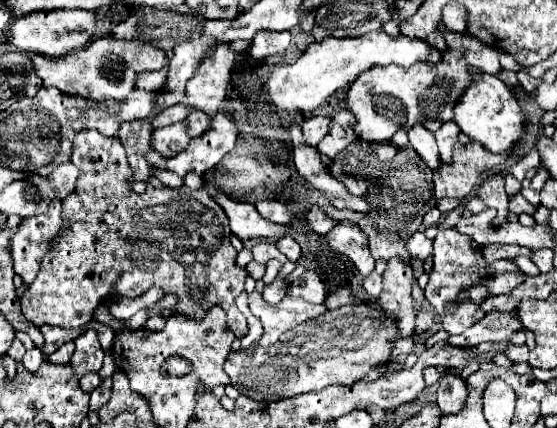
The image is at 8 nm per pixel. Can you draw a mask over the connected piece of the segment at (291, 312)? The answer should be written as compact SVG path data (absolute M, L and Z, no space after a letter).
M252 292L248 294L248 302L250 302L250 312L264 326L264 334L256 342L256 346L272 346L280 338L280 334L326 312L322 304L310 304L304 302L302 298L292 298L292 296L284 296L276 306L270 306L268 302L264 302L260 292Z

